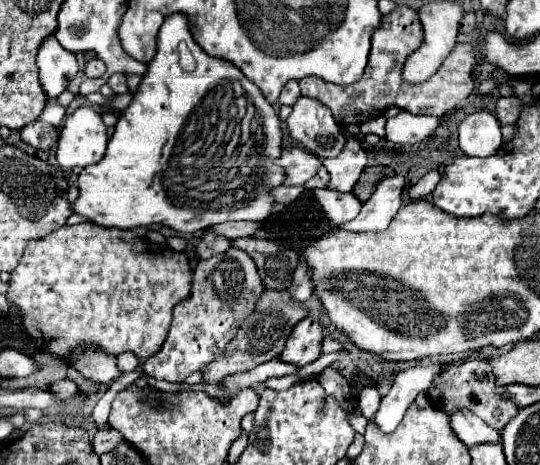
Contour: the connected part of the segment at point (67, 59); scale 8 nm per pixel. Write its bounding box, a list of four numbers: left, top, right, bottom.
[37,36,79,98]

